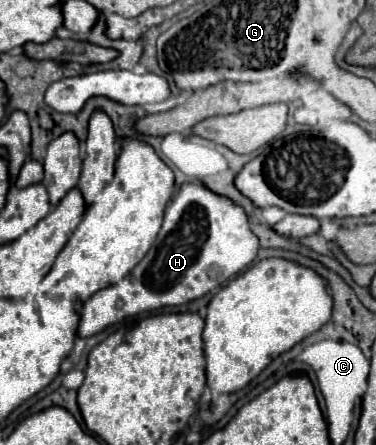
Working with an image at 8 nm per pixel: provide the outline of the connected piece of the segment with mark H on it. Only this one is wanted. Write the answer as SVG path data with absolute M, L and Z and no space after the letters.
M185 182L177 188L159 236L145 258L123 280L105 286L83 302L77 334L93 336L127 316L201 298L243 272L255 260L257 250L259 240L251 232L241 206L227 196L211 192L205 184Z

